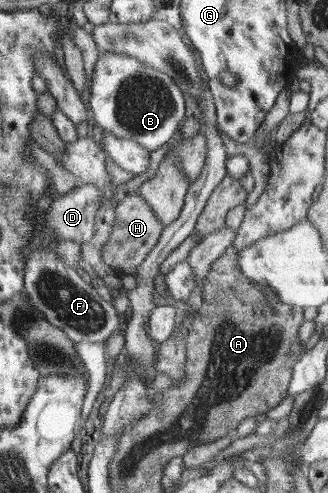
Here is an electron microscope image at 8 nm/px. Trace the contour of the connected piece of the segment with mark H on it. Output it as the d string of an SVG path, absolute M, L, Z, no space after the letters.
M139 194L123 195L116 209L116 231L114 241L101 250L103 261L109 266L121 269L125 274L137 274L138 267L148 258L165 231L165 225L154 212L153 207Z

